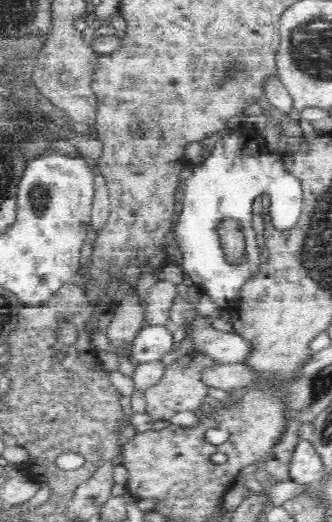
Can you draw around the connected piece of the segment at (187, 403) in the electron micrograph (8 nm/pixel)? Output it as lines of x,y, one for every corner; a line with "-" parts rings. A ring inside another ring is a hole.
194,351
187,352
187,354
174,360
173,364
163,369
159,382
144,392
146,413
155,420
169,420
174,414
184,410
198,412
199,406
207,396
208,388
211,387
200,381
201,374
206,368
215,365
217,365
216,362
210,356
203,356
202,353
196,354

